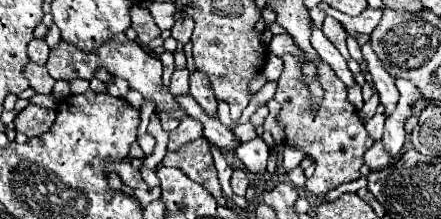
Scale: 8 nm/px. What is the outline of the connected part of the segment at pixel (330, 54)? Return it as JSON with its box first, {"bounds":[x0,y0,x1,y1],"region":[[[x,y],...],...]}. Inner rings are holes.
{"bounds":[310,25,356,85],"region":[[[312,25],[310,41],[312,41],[312,47],[316,49],[316,53],[320,55],[320,59],[326,61],[326,63],[334,69],[334,73],[344,81],[344,85],[354,85],[354,83],[356,83],[354,77],[352,77],[352,73],[350,73],[350,69],[348,69],[348,65],[346,65],[346,59],[344,59],[344,57],[340,55],[340,51],[324,37],[324,33],[322,33],[320,29],[316,29],[314,25]]]}

